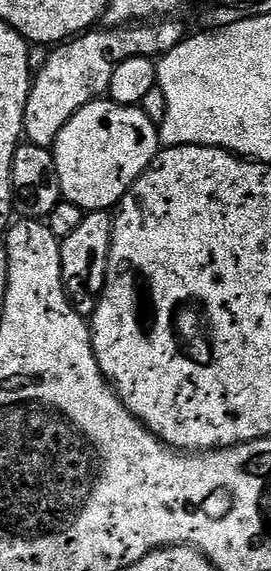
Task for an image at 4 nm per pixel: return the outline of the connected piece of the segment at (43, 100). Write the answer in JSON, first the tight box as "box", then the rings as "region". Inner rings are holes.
{"box":[22,17,188,148],"region":[[[162,17],[157,21],[139,21],[125,27],[106,27],[101,29],[102,31],[91,29],[81,35],[75,35],[72,39],[67,39],[64,43],[57,44],[47,54],[46,63],[36,71],[30,84],[26,116],[22,122],[25,142],[53,148],[56,137],[60,129],[64,129],[66,122],[77,111],[84,109],[84,105],[88,105],[94,99],[103,98],[109,92],[112,73],[116,73],[116,65],[120,65],[120,61],[128,61],[128,57],[157,60],[167,55],[172,49],[176,49],[176,45],[180,45],[188,35],[188,31],[185,31],[176,20],[177,18],[174,17]]]}

